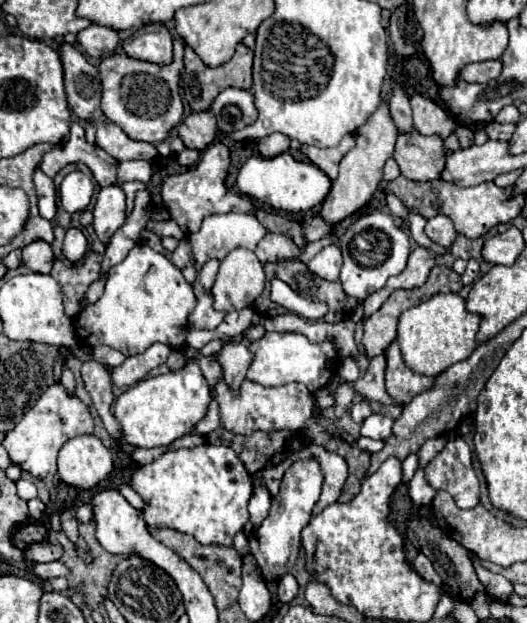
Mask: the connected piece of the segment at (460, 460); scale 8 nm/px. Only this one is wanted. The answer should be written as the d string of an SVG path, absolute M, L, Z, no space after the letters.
M463 438L449 440L427 464L425 474L427 482L437 490L447 490L459 508L479 504L479 478L473 468L473 452Z

